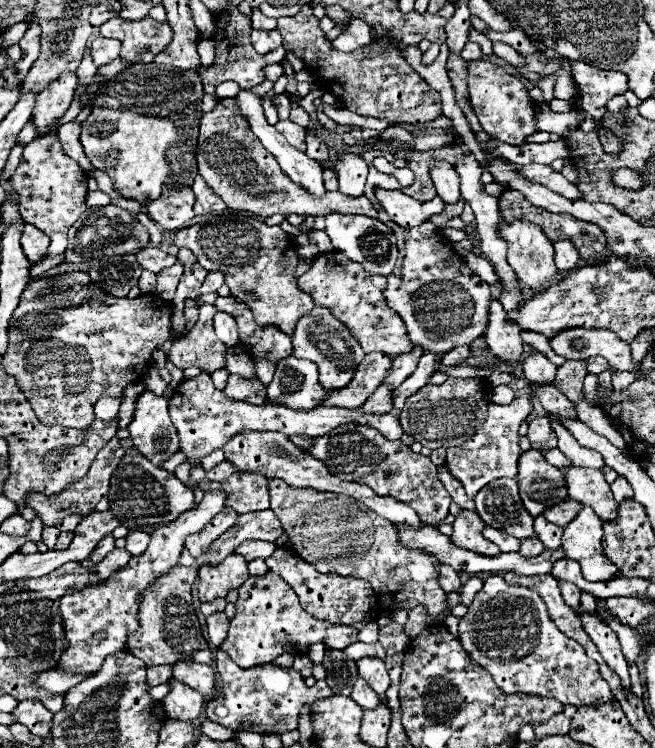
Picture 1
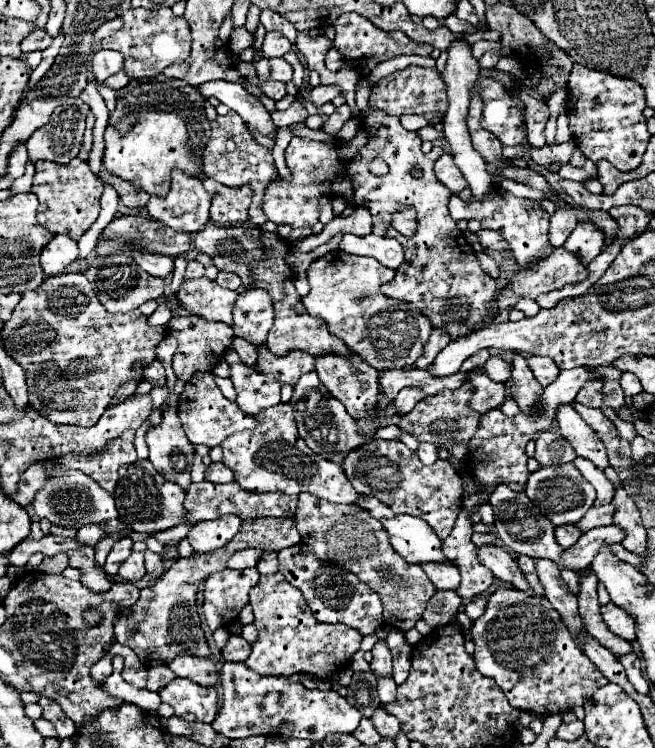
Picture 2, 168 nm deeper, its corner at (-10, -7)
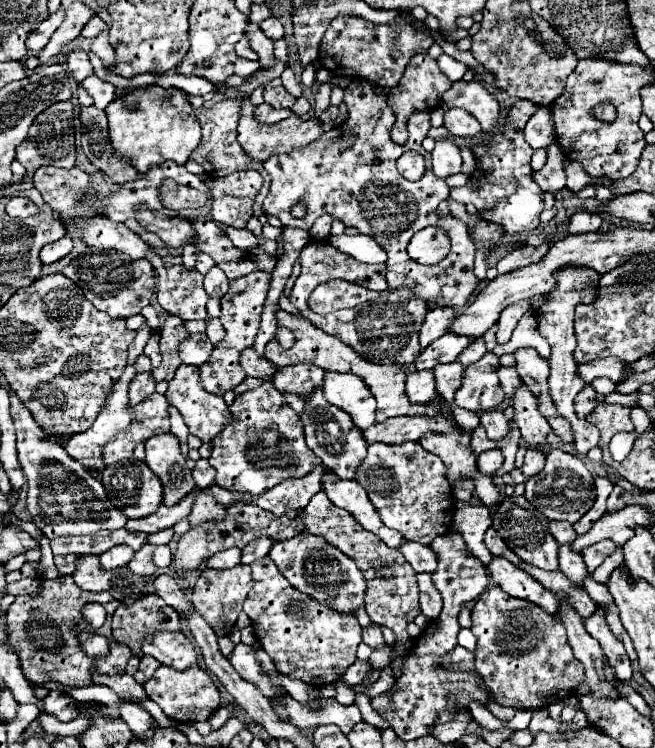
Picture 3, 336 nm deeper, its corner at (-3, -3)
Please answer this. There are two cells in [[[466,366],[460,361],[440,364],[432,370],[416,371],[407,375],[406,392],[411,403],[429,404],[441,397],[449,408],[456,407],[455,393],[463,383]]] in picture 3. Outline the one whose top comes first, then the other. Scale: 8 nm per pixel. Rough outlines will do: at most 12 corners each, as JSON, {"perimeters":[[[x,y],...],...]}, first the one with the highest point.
{"perimeters":[[[456,360],[433,367],[439,397],[456,407],[466,366]],[[433,371],[407,375],[411,403],[429,404],[439,397]]]}

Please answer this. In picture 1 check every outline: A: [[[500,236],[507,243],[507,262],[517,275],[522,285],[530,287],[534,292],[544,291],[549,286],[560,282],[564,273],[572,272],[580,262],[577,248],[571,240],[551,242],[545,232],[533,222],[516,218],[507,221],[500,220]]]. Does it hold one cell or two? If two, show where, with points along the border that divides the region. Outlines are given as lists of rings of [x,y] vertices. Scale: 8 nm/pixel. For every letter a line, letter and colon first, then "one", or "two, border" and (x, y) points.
A: two, border (553, 242), (553, 262), (562, 274)

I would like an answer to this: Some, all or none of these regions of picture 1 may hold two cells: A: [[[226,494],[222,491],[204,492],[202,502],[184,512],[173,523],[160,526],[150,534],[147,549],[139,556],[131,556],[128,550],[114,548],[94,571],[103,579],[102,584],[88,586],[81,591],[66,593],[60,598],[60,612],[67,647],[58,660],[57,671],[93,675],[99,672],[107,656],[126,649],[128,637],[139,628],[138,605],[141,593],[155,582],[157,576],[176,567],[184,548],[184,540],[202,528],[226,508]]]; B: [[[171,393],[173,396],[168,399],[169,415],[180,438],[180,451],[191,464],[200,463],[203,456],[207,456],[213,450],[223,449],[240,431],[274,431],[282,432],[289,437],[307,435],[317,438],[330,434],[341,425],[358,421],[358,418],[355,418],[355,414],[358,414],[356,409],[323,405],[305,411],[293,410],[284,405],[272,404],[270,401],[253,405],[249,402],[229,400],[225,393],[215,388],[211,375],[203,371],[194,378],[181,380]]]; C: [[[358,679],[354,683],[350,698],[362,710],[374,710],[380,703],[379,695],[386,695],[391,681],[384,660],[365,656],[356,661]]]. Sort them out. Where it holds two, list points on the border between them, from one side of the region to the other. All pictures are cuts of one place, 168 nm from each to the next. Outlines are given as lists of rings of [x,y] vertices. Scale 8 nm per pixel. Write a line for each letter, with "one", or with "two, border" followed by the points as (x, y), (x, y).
A: two, border (132, 557), (123, 567), (114, 571), (104, 581)
B: one
C: two, border (358, 677), (368, 685), (378, 695)

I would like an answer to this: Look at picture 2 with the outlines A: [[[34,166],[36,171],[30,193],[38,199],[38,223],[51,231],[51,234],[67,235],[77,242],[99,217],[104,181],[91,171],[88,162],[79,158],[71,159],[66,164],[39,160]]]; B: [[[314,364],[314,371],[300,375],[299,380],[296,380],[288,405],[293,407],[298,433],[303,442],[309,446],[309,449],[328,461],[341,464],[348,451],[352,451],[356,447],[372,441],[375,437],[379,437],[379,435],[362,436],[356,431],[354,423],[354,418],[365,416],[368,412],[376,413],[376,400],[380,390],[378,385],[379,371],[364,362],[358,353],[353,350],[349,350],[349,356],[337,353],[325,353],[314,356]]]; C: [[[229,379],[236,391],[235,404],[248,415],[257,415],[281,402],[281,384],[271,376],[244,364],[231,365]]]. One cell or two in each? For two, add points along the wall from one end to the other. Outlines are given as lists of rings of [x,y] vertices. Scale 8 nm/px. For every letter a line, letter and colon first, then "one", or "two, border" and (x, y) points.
A: one
B: two, border (314, 370), (326, 390), (344, 406), (344, 409), (353, 418)
C: one

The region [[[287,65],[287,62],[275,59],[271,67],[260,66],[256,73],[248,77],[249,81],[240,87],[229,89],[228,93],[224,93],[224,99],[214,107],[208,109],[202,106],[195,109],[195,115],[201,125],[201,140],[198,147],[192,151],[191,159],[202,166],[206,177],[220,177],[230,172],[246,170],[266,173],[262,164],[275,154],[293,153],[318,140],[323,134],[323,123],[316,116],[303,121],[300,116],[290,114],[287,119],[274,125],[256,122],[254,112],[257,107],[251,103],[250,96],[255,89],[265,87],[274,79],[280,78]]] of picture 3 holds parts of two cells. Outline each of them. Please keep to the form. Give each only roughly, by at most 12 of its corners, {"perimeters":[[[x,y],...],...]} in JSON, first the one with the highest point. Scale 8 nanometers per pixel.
{"perimeters":[[[287,62],[260,66],[208,109],[191,159],[206,177],[266,173],[238,143],[241,102],[280,78]],[[241,102],[237,140],[261,164],[318,140],[323,123],[290,114],[279,124],[256,122]]]}

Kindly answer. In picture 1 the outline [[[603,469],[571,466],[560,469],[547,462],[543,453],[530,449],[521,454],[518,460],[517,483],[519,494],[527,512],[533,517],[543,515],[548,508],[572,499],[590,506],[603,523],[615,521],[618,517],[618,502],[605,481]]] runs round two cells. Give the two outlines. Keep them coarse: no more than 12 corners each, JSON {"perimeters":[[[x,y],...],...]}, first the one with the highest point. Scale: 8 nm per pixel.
{"perimeters":[[[538,450],[516,480],[533,517],[569,499],[563,469]],[[564,468],[569,499],[590,506],[603,523],[618,502],[603,469]]]}

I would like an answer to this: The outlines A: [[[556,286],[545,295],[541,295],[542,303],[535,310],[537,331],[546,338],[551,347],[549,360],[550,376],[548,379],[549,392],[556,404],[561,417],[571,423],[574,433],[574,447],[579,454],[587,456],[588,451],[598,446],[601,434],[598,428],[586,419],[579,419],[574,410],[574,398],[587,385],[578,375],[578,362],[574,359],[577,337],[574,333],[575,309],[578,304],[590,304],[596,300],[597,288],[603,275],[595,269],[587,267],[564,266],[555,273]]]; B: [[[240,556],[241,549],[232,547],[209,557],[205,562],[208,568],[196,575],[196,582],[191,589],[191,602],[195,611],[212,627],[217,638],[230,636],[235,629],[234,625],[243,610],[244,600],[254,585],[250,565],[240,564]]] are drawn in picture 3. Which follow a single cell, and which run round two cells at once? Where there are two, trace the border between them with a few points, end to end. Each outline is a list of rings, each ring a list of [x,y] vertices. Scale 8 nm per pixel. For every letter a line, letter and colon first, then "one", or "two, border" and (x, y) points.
A: one
B: two, border (239, 564), (229, 568), (208, 568)

